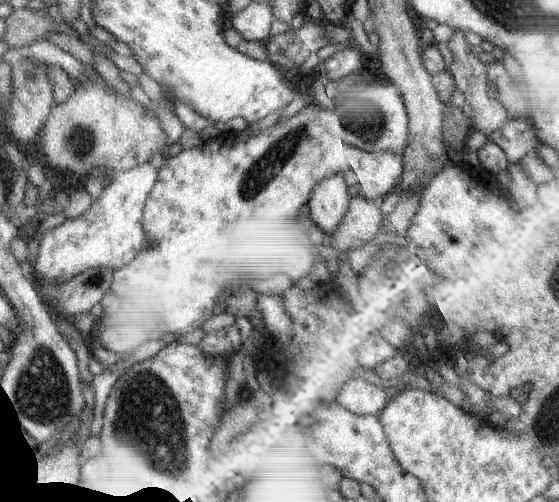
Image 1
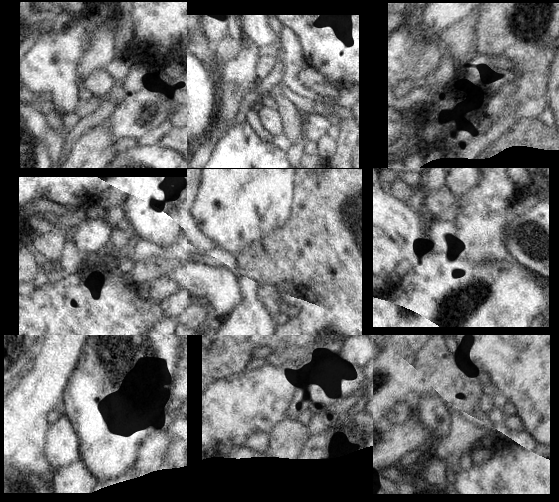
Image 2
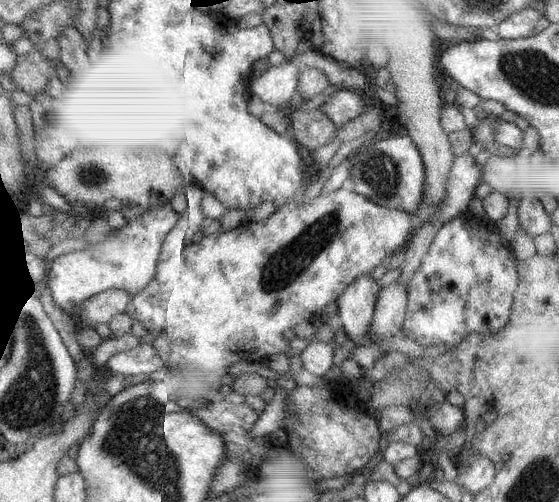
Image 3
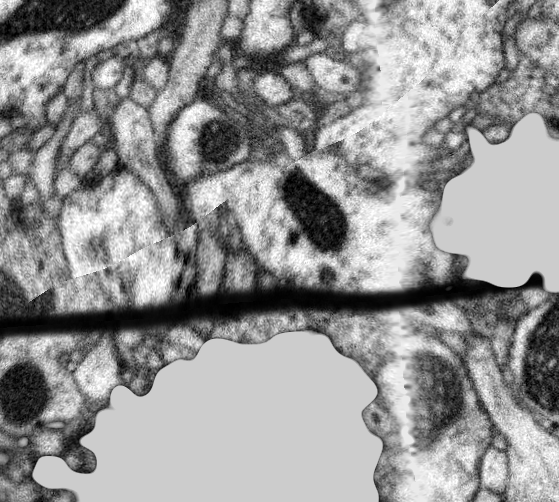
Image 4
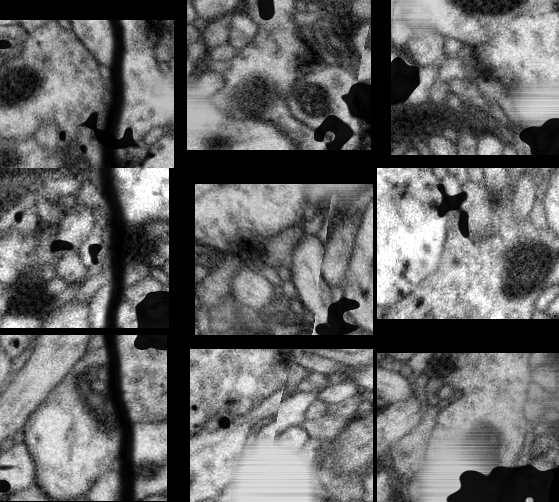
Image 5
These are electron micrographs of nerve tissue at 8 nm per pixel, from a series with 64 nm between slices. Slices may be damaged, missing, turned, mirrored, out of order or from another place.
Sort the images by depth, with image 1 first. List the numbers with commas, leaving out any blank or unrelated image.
1, 3, 4, 2, 5

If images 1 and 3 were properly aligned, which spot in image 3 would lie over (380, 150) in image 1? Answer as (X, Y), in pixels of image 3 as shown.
(394, 204)

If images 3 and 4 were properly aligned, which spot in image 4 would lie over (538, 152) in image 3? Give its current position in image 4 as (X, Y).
(64, 91)

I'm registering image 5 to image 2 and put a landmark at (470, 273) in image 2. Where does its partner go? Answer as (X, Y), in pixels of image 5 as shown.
(232, 118)

